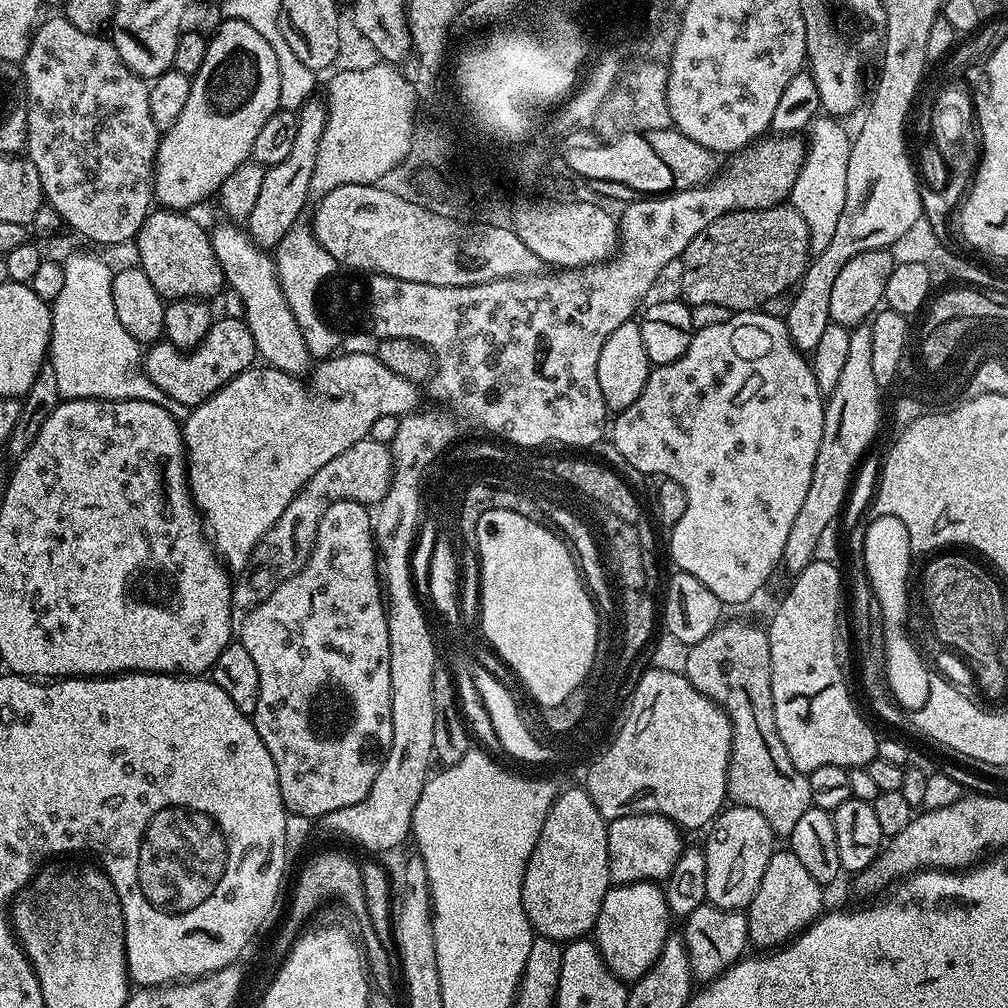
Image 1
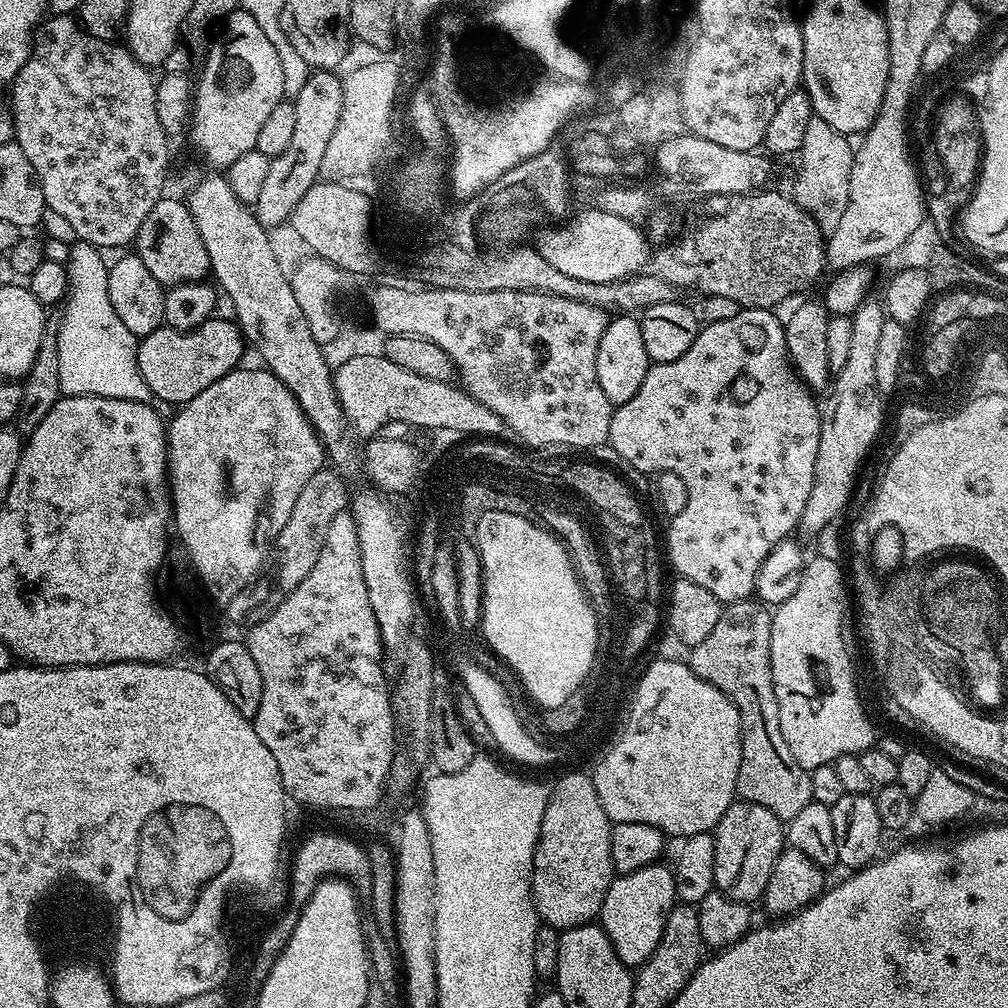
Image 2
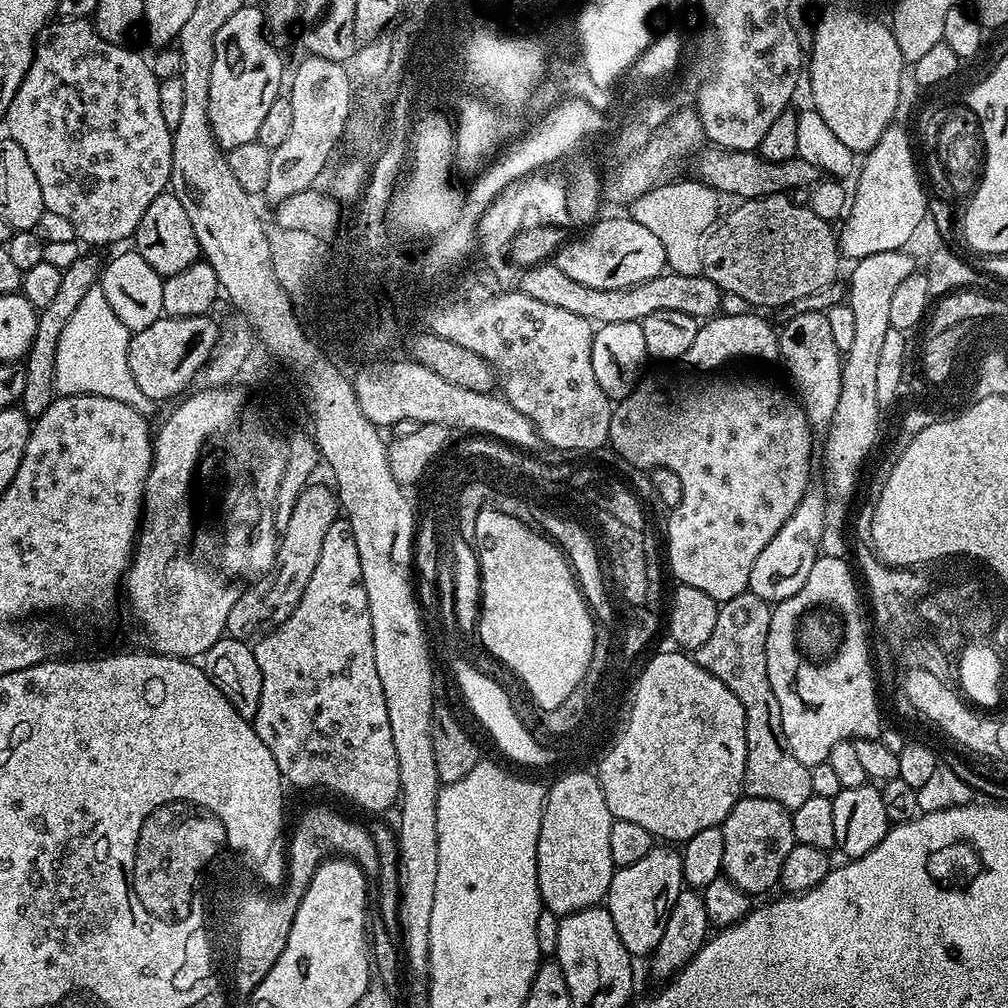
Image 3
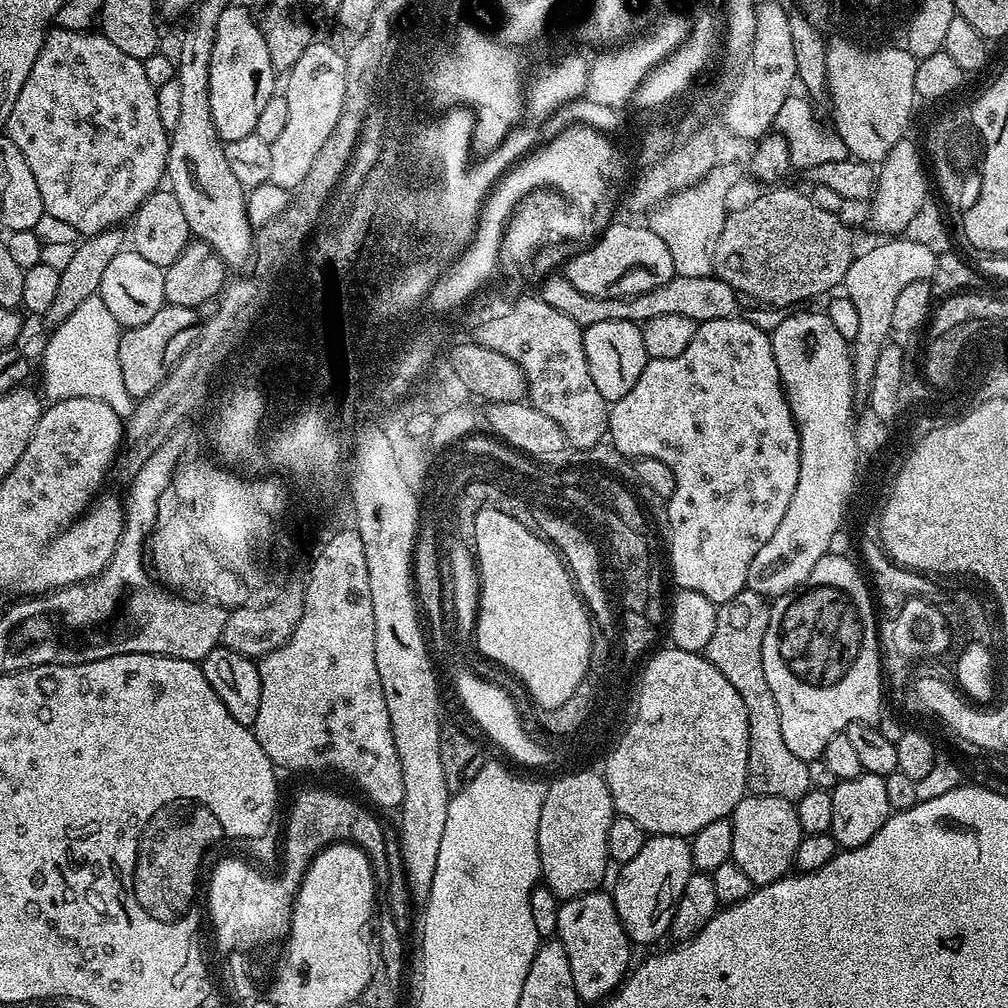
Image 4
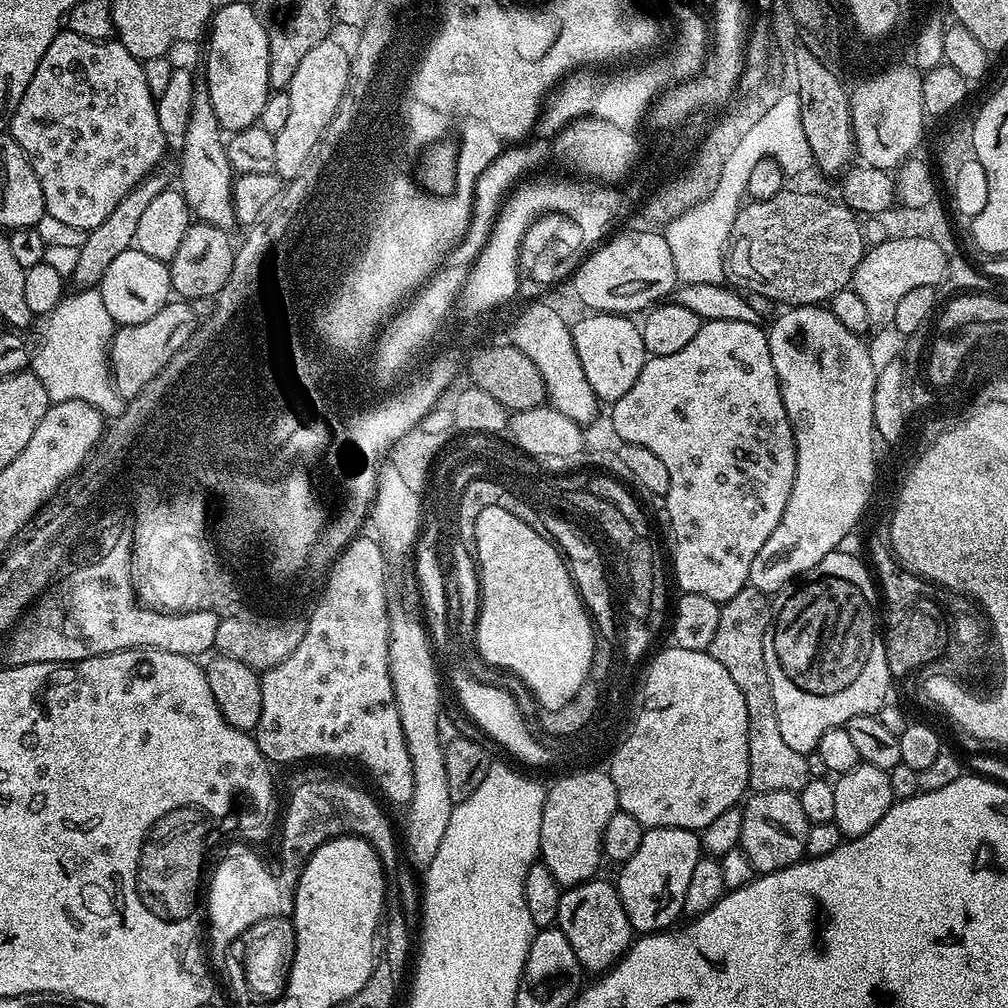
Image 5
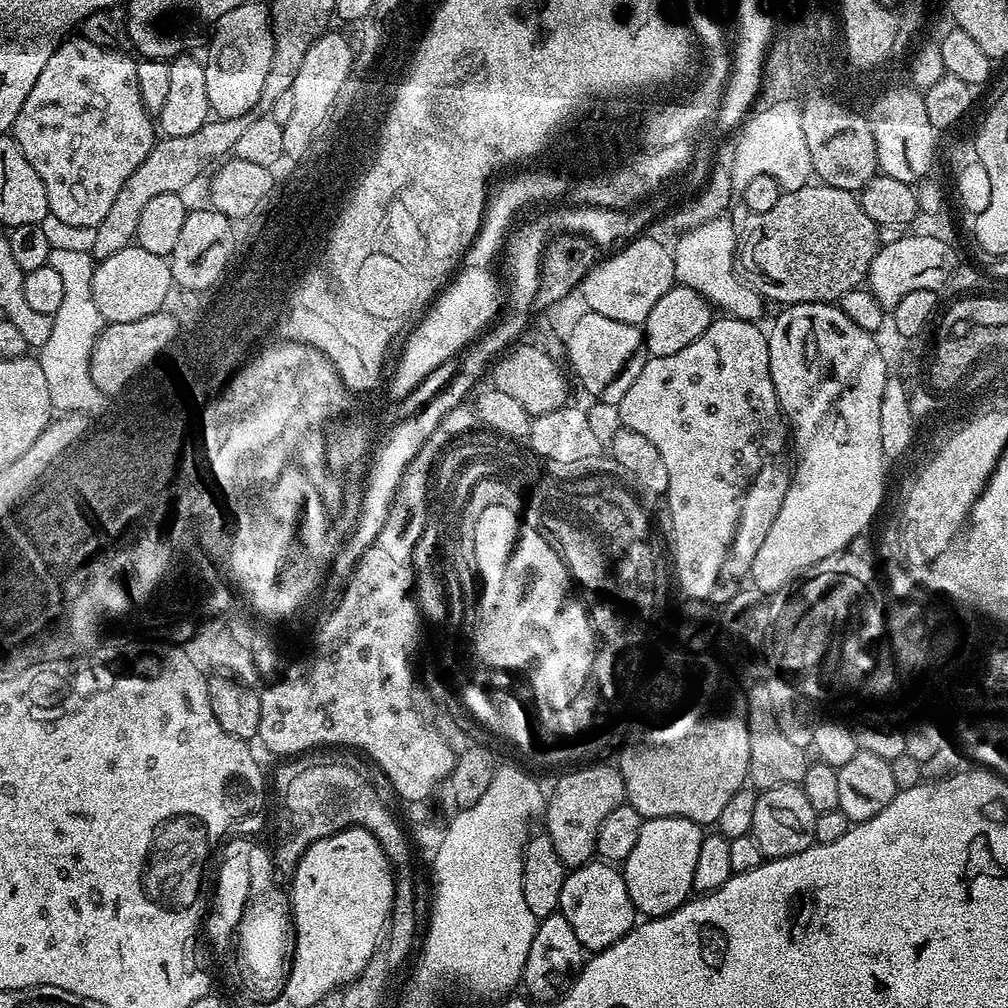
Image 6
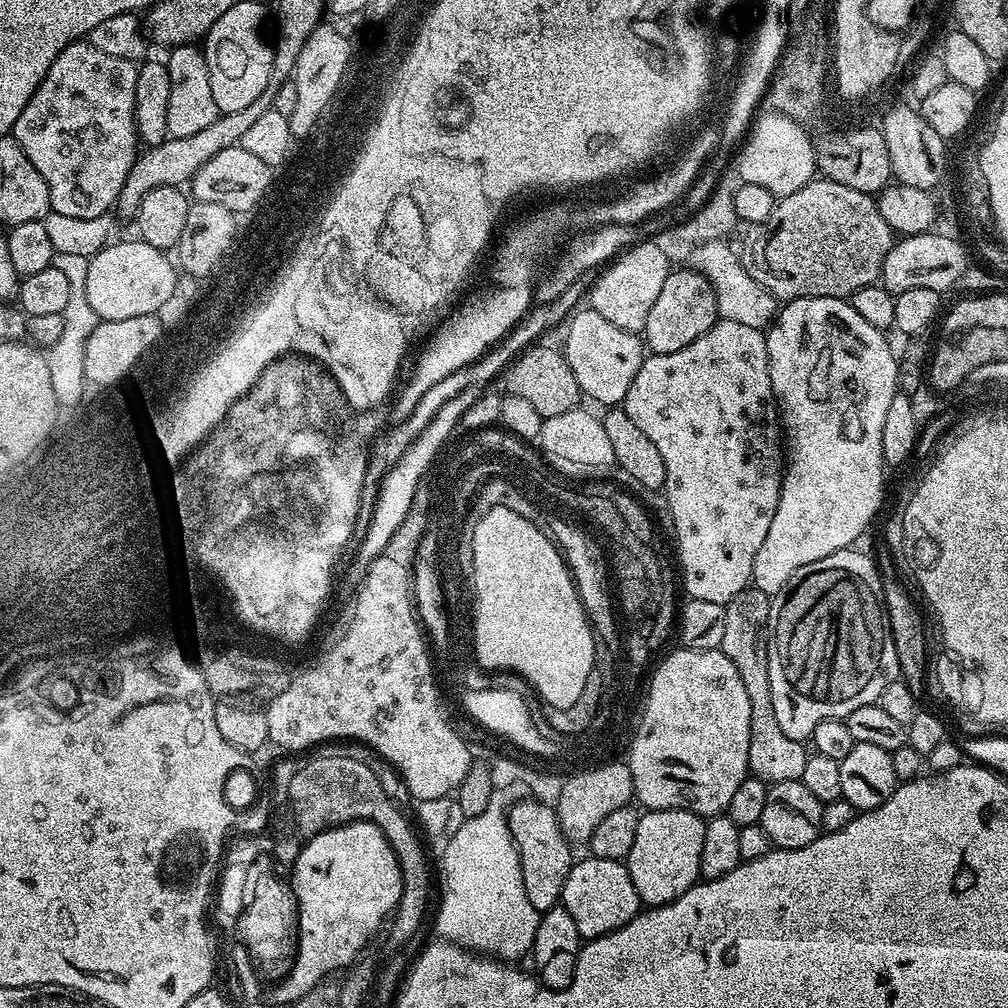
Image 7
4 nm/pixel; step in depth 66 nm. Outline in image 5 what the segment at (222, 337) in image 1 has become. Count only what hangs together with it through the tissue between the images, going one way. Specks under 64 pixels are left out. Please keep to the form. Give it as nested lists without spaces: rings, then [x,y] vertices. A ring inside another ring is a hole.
[[[169,302],[154,318],[146,322],[125,324],[112,334],[112,347],[108,349],[108,363],[112,370],[112,381],[118,394],[125,402],[132,402],[150,381],[160,375],[170,362],[171,356],[181,348],[180,327],[193,323],[191,306],[188,302]]]

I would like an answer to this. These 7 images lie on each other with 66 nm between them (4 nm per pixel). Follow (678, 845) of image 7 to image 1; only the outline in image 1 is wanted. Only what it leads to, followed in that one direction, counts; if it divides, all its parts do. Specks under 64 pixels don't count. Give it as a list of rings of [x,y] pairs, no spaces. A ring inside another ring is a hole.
[[[643,880],[633,884],[618,884],[609,887],[606,898],[602,898],[602,910],[598,910],[594,929],[594,943],[606,966],[619,980],[635,982],[648,973],[650,966],[654,966],[670,934],[668,920],[668,903],[659,883]]]

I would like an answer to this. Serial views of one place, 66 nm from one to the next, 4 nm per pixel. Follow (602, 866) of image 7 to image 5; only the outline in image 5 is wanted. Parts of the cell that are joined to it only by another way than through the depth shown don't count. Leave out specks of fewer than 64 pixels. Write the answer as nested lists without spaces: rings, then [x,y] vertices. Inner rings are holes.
[[[593,878],[573,888],[564,888],[560,893],[556,915],[556,924],[562,934],[566,934],[570,946],[574,946],[581,969],[591,974],[607,972],[632,947],[634,939],[630,918],[626,918],[626,910],[615,883],[611,879],[600,879]]]

